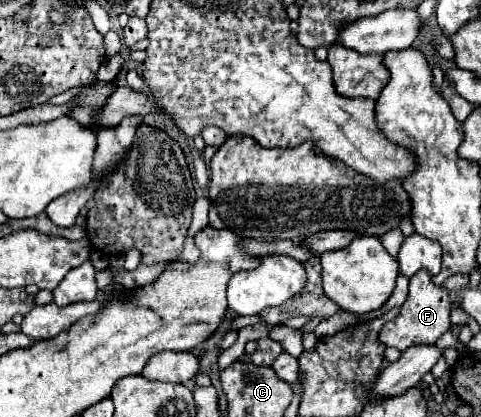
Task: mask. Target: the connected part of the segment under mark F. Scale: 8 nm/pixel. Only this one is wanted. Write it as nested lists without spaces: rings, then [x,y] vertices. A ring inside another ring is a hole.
[[[419,271],[411,277],[409,281],[409,295],[407,301],[403,303],[399,315],[389,321],[383,331],[379,333],[379,341],[385,343],[387,347],[395,347],[399,351],[405,351],[411,345],[419,343],[435,343],[449,327],[451,327],[451,297],[447,289],[439,287],[433,283],[433,275],[429,271]]]

